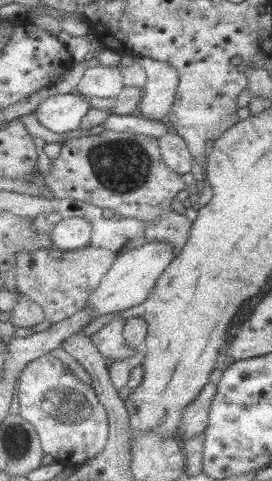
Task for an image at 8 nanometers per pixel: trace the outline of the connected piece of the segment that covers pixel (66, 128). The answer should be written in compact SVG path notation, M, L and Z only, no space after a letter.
M75 92L50 96L39 103L33 114L50 131L58 134L77 134L90 109L92 109L90 98Z

